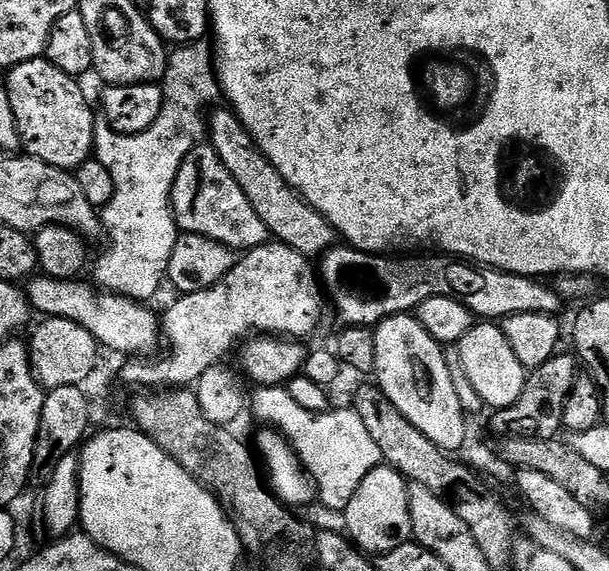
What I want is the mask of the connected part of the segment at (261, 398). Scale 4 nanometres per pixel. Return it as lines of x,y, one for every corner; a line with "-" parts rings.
261,386
255,391
250,398
250,412
257,418
258,421
264,422
260,424
267,424
272,428
279,428
284,437
291,442
293,448
296,450
296,454
300,457
300,461
304,464
304,469
308,471
308,477
312,479
314,483
315,493
318,495
318,502
325,506
328,510
336,510
336,512
342,512
346,508
346,504
350,504
350,499
354,496
354,492
358,492
358,484
362,484
362,480
366,480
366,476
370,476
370,472
374,467
381,465
382,459
378,452
378,444
374,444
374,439
370,437
370,431
367,430
366,424
362,424
362,416
356,414
355,409
348,408
348,410
335,410
335,408
329,408
323,413
316,413
314,411
307,411
306,408
300,408
298,404
294,402
291,396
288,394
287,389
278,386

